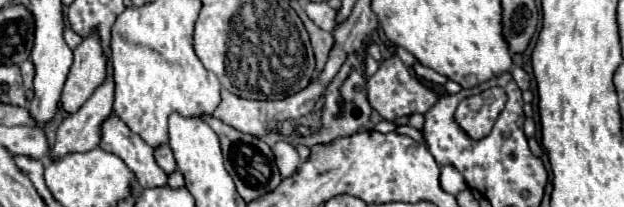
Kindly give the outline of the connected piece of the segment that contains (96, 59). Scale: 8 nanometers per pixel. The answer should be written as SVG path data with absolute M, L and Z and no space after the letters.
M95 34L85 38L73 50L73 66L67 76L61 106L67 114L75 114L95 92L95 88L105 80L105 58Z

